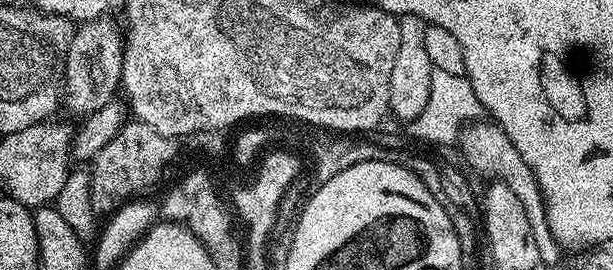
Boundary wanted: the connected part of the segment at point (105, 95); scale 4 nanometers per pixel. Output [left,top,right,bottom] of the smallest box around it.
[62,19,123,116]

